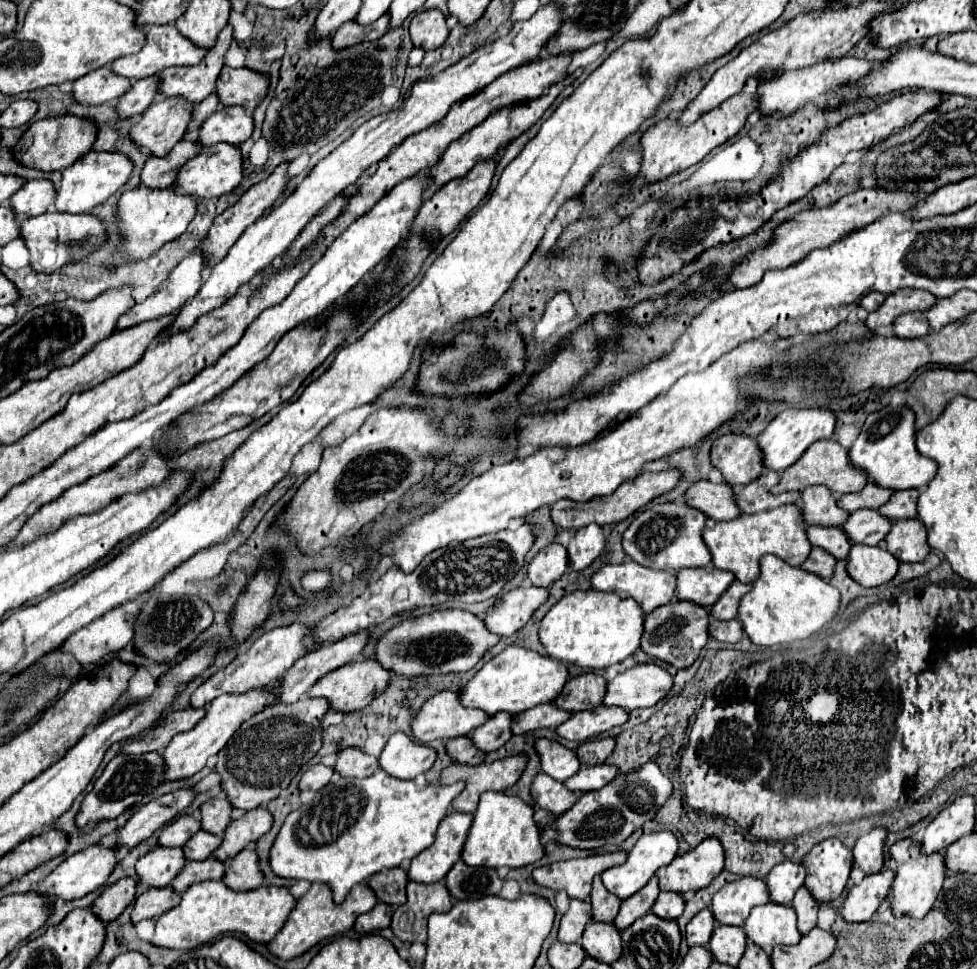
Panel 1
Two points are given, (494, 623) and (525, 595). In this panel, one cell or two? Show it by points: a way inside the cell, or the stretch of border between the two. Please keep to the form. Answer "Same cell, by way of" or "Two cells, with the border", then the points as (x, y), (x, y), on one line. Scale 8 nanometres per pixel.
Same cell, by way of (508, 607)

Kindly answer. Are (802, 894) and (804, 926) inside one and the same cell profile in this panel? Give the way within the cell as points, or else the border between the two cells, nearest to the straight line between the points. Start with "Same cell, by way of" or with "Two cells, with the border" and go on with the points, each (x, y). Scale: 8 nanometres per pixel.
Same cell, by way of (803, 911)

